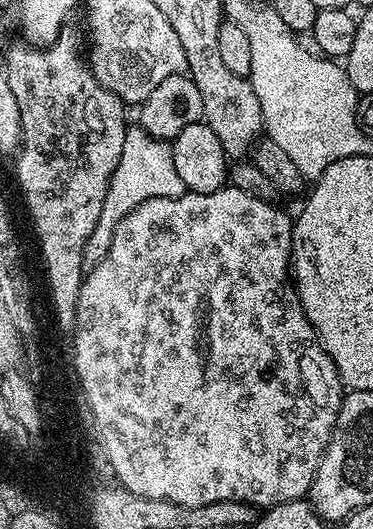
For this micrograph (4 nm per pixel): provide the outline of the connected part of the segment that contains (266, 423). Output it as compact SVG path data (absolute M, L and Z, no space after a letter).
M222 187L210 193L187 191L182 197L147 199L115 227L105 258L81 278L73 333L73 350L78 357L73 362L80 366L78 378L85 382L89 400L93 402L93 410L105 433L103 457L109 460L118 477L114 478L135 495L187 507L203 507L220 501L245 501L254 507L268 507L302 500L313 486L325 448L337 428L343 386L339 371L331 355L327 355L321 346L291 280L293 222L294 218L288 217L276 204L264 202L234 187Z

